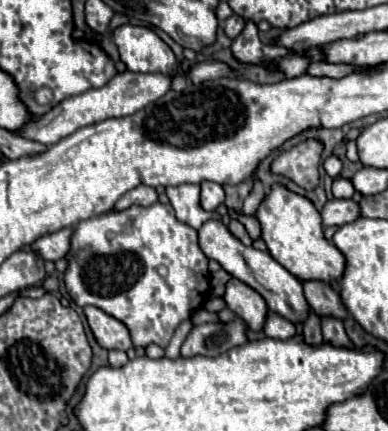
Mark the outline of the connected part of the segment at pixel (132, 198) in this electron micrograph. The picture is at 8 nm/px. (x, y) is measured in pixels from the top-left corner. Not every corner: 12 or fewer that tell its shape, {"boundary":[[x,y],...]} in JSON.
{"boundary":[[140,185],[114,205],[124,211],[132,205],[154,205],[158,195],[154,187]]}

